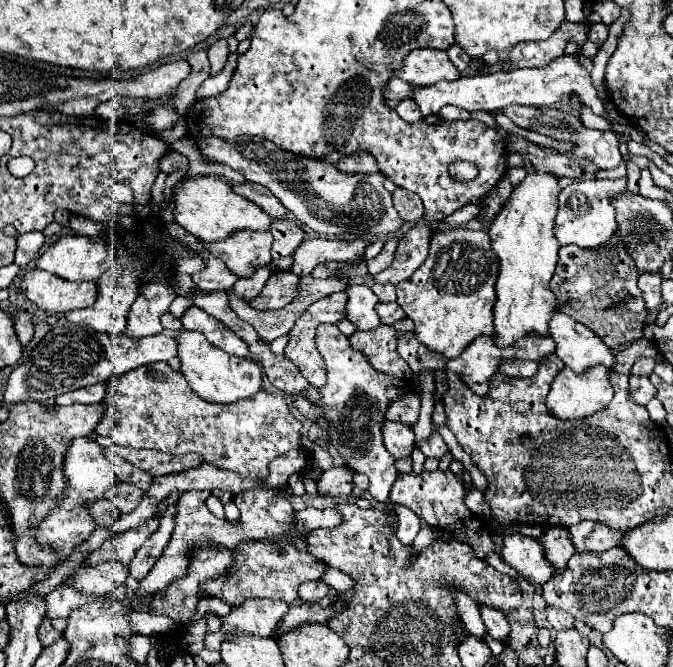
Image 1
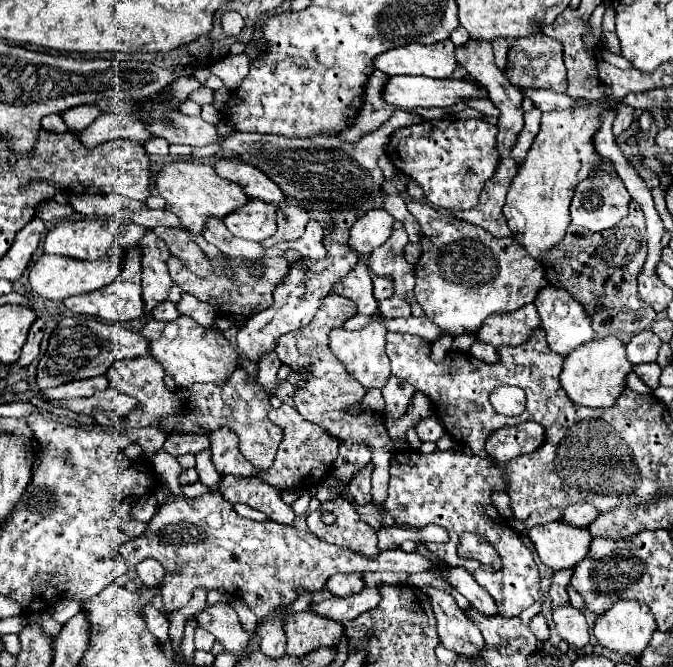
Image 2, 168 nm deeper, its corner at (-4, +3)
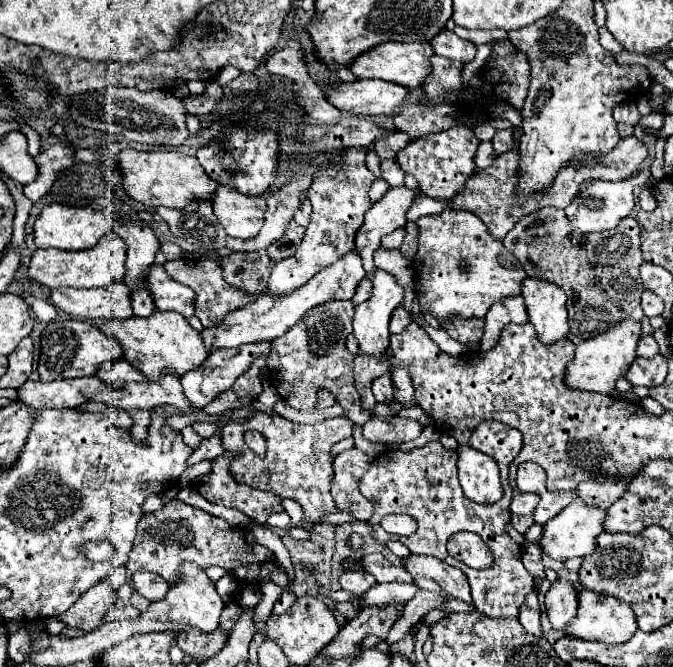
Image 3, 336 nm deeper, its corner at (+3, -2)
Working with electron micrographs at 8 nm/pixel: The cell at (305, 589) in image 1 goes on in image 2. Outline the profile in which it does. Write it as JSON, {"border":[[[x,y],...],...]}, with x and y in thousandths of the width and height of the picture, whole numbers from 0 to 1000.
{"border":[[[520,858],[520,861],[496,861],[487,867],[484,882],[496,894],[526,894],[541,885],[541,867],[535,858]]]}

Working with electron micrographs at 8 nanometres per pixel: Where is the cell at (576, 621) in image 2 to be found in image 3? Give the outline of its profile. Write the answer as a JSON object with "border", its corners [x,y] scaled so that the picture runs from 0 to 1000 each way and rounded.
{"border":[[[828,868],[828,874],[822,874],[819,883],[810,889],[810,910],[822,943],[840,943],[845,928],[857,922],[854,880],[840,868]]]}

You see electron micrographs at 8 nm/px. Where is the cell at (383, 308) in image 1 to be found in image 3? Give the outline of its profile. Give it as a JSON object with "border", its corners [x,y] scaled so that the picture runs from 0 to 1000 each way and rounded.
{"border":[[[590,460],[590,466],[584,466],[581,484],[578,484],[581,499],[596,499],[596,496],[605,490],[608,481],[611,481],[611,472],[608,472],[599,460]]]}

